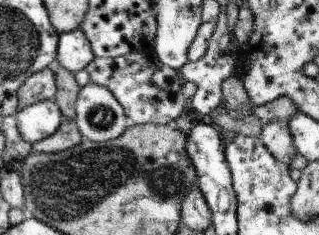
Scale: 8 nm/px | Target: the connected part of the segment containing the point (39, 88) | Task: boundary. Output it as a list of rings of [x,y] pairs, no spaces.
[[[52,67],[45,68],[33,74],[23,84],[23,88],[19,91],[19,108],[26,108],[45,100],[55,100],[56,93],[58,81],[55,79],[55,73]]]

